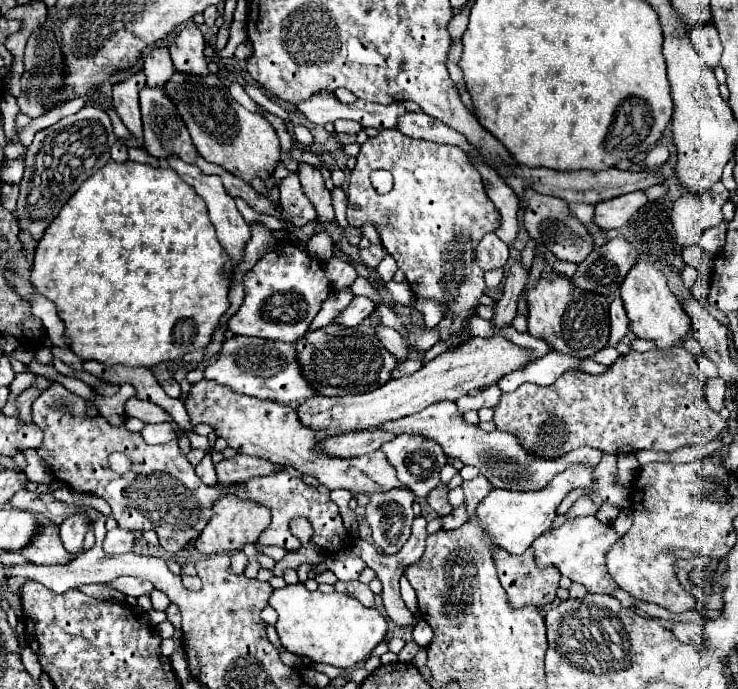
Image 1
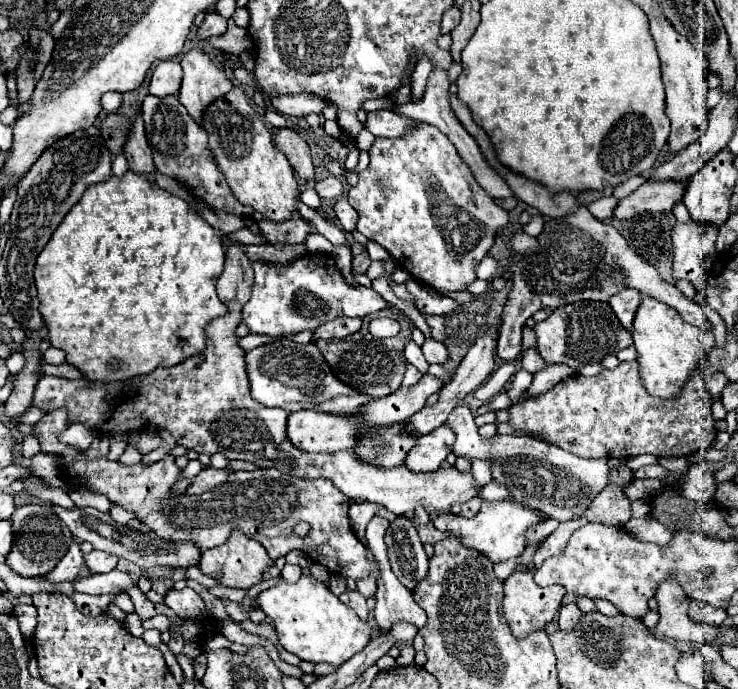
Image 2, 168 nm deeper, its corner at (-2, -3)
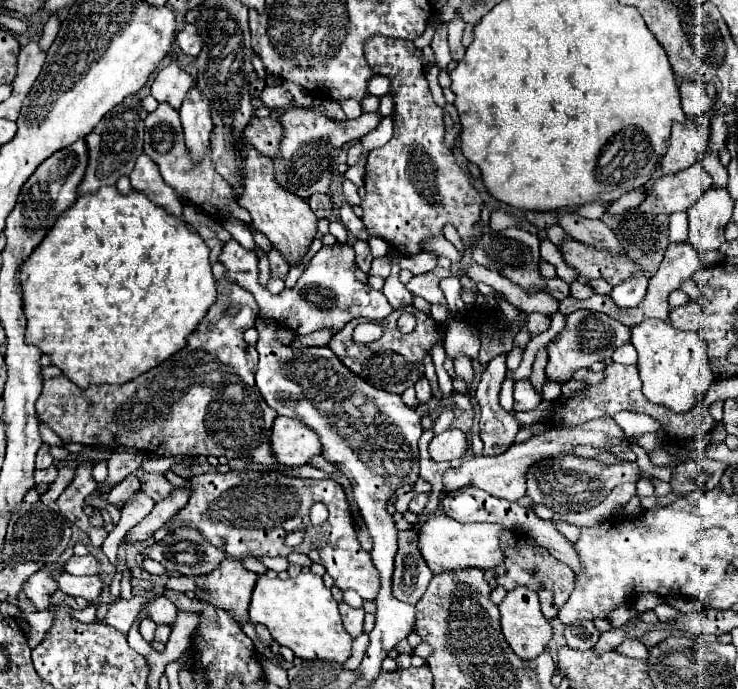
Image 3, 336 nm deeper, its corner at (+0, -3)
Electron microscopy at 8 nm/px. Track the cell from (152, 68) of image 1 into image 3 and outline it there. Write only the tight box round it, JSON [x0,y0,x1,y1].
[151,62,195,110]

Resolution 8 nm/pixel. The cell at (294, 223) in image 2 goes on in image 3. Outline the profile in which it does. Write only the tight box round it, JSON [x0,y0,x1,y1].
[267,248,289,278]

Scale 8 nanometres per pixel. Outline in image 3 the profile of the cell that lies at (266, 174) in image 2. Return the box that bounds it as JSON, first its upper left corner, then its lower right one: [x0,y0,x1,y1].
[239,144,317,266]

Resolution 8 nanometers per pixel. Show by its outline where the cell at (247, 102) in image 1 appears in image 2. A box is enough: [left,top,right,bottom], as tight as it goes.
[179,48,231,124]

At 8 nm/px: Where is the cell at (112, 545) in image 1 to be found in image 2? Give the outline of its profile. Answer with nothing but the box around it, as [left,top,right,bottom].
[85,550,117,574]

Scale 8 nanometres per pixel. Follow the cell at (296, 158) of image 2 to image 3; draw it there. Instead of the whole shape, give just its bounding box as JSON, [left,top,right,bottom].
[245,118,283,156]

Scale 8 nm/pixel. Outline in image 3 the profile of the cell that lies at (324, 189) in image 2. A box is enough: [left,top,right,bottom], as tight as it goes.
[309,194,333,220]

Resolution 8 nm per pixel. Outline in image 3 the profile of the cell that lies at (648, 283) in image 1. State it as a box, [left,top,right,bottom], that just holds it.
[631,320,715,412]

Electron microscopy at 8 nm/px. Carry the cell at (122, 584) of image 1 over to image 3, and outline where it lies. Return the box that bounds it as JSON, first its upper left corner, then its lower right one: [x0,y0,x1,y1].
[53,572,103,600]

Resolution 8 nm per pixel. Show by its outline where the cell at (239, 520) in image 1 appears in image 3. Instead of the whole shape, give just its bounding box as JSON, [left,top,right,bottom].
[195,558,257,626]

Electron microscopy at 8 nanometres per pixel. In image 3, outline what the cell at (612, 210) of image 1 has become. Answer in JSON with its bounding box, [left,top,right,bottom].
[639,160,711,214]

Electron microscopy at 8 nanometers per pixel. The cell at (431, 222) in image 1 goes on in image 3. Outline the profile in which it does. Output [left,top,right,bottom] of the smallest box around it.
[361,36,483,254]

